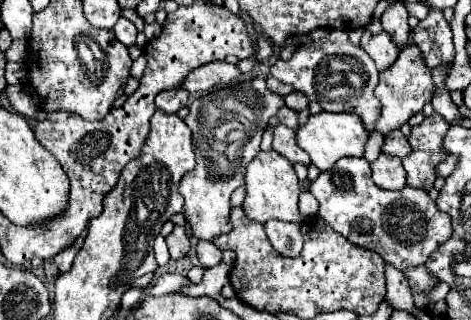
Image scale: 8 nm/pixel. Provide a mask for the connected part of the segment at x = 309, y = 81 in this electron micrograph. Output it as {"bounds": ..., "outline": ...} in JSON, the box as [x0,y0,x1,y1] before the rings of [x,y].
{"bounds":[271,29,381,131],"outline":[[[331,29],[325,39],[303,43],[291,59],[279,59],[271,67],[271,75],[303,93],[309,101],[317,101],[325,111],[359,115],[363,125],[367,125],[367,131],[375,131],[373,123],[377,121],[381,107],[373,95],[373,89],[377,87],[379,71],[373,59],[359,45],[349,41],[347,31]]]}

